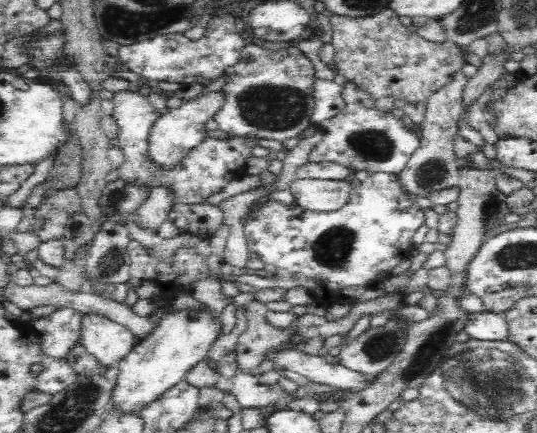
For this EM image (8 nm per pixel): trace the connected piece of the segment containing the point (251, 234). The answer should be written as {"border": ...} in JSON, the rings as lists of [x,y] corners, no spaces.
{"border":[[[385,172],[369,174],[369,177],[367,177],[363,182],[352,188],[350,191],[349,201],[341,207],[341,209],[336,209],[335,211],[313,211],[303,209],[303,207],[299,205],[292,204],[288,206],[279,201],[273,200],[271,203],[267,203],[265,207],[257,209],[257,211],[253,213],[253,219],[247,219],[247,221],[244,221],[245,237],[247,238],[248,248],[255,255],[258,255],[258,257],[261,258],[261,261],[265,263],[267,268],[271,269],[271,275],[269,275],[269,277],[262,278],[261,276],[253,274],[242,274],[235,277],[234,280],[241,283],[247,283],[247,285],[252,285],[259,290],[265,288],[280,289],[281,291],[285,291],[285,293],[289,291],[289,289],[293,289],[293,287],[303,287],[303,289],[307,289],[307,291],[309,291],[309,295],[311,295],[311,299],[313,299],[312,302],[315,303],[315,305],[319,305],[319,307],[324,308],[331,307],[333,303],[339,303],[339,301],[345,300],[345,297],[343,297],[343,291],[347,291],[347,289],[357,289],[357,287],[368,288],[371,287],[371,285],[377,285],[377,283],[381,283],[381,281],[383,282],[386,279],[385,273],[389,273],[389,271],[391,271],[393,267],[397,267],[403,259],[407,259],[407,255],[409,255],[410,252],[409,249],[413,245],[411,243],[411,238],[415,235],[415,231],[417,231],[425,221],[423,211],[424,210],[411,200],[405,191],[403,191],[403,188],[399,185],[398,176]]]}

